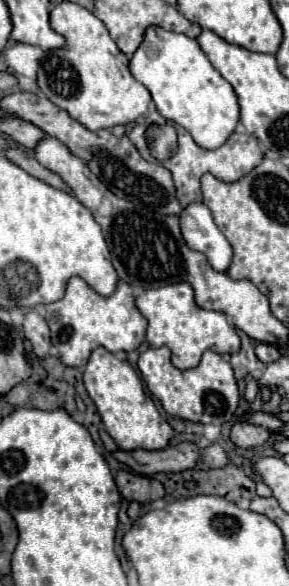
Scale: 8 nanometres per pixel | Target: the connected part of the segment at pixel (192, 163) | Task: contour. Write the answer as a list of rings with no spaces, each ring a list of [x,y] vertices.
[[[174,125],[176,133],[178,133],[178,149],[176,153],[170,157],[170,161],[162,161],[162,165],[172,173],[172,179],[174,179],[174,187],[176,187],[176,199],[180,201],[182,207],[186,207],[188,203],[196,201],[200,203],[200,177],[204,173],[212,173],[216,179],[224,181],[224,183],[234,183],[236,179],[242,179],[244,175],[248,175],[248,171],[252,171],[252,167],[258,167],[260,161],[264,159],[264,153],[258,145],[258,139],[254,135],[240,135],[240,133],[232,133],[230,139],[214,149],[214,151],[208,151],[208,149],[202,149],[194,143],[194,139],[190,137],[190,133],[186,129],[182,129],[180,125]]]

